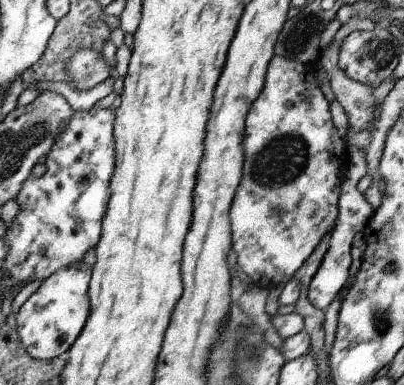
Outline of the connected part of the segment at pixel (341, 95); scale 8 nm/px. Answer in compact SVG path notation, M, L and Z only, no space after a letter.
M351 16L348 20L345 20L341 27L335 32L333 39L329 45L323 51L320 51L319 59L321 61L322 67L327 71L329 81L331 83L331 89L335 93L336 100L342 105L345 113L348 115L348 123L351 130L357 132L363 129L369 129L368 125L371 123L373 118L373 105L375 103L375 98L373 96L373 90L362 83L357 83L353 81L349 76L346 75L344 71L341 71L338 66L338 53L341 42L350 33L359 30L372 30L374 28L374 23L370 21L364 21L357 16Z

